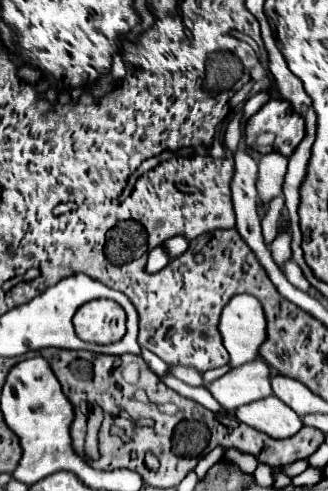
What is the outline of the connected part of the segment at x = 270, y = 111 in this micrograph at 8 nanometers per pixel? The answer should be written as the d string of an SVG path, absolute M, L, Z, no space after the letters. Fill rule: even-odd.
M270 100L248 120L244 138L246 146L256 148L262 154L274 150L290 156L304 138L304 118L294 112L288 100ZM266 132L274 134L274 142L270 146L258 146L256 138Z

